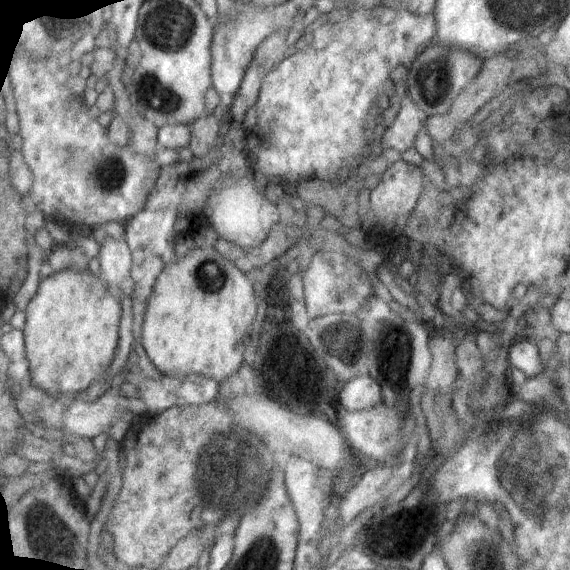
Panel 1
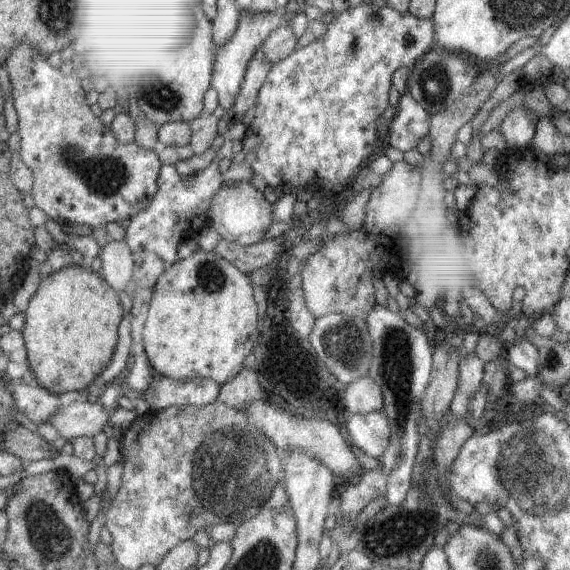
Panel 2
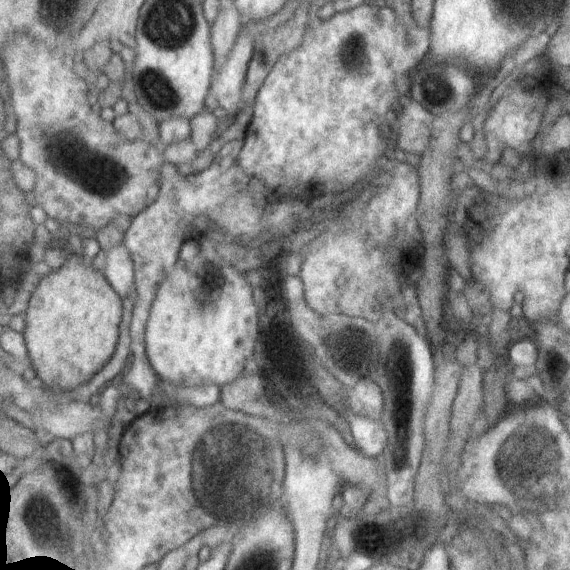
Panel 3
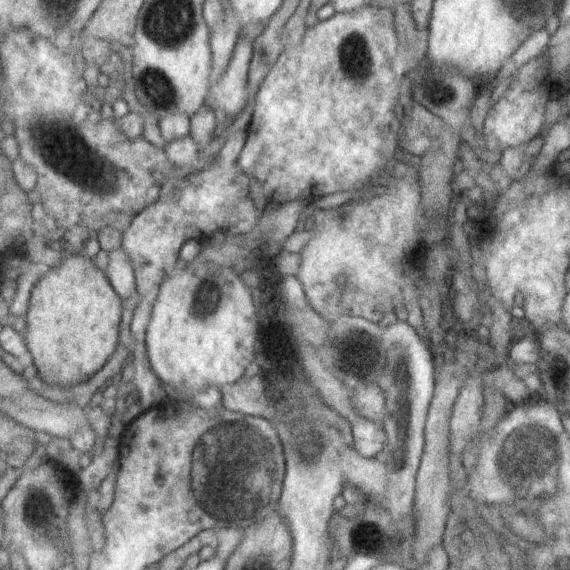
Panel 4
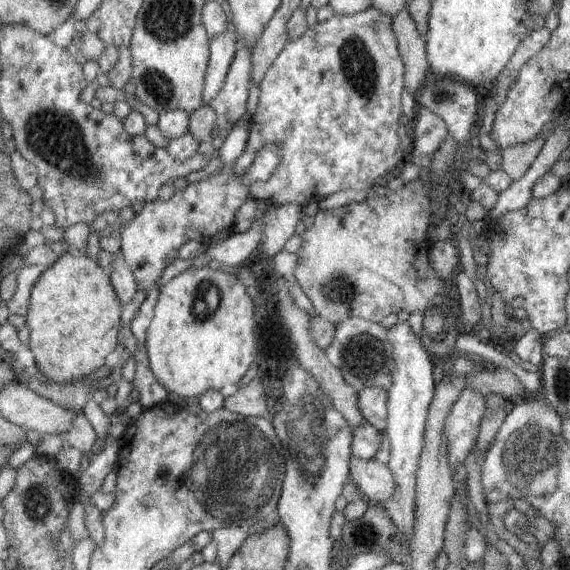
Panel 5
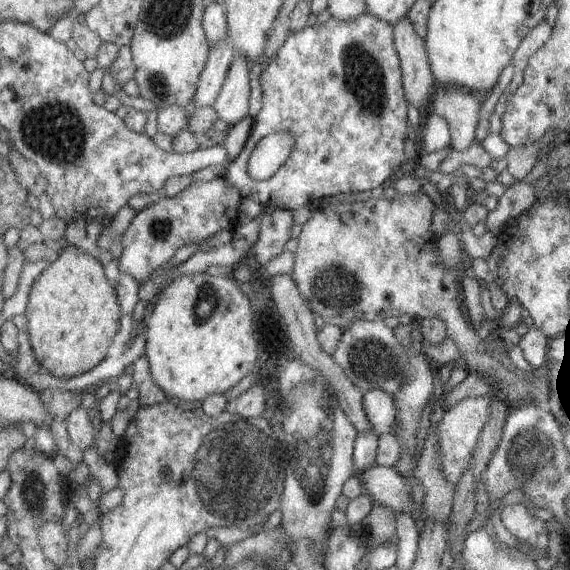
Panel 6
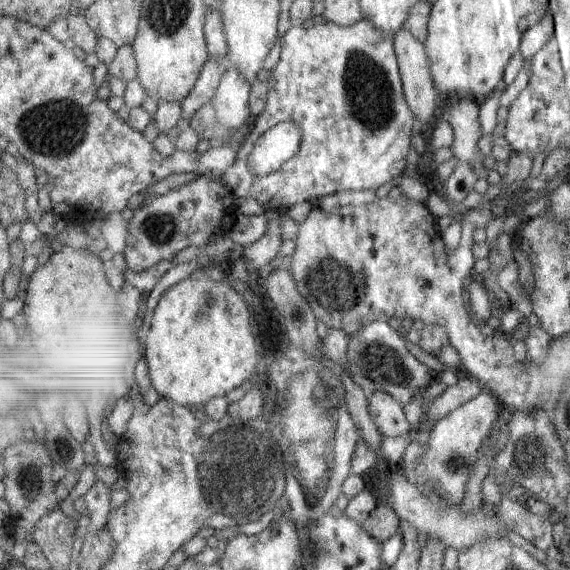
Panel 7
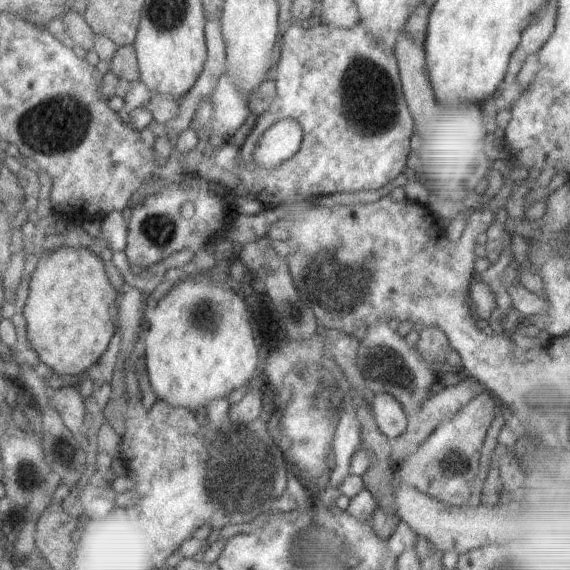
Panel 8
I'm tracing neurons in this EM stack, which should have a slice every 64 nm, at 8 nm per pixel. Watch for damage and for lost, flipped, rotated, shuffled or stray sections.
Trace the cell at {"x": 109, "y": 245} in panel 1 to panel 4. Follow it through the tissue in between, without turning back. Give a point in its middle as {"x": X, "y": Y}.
{"x": 120, "y": 273}

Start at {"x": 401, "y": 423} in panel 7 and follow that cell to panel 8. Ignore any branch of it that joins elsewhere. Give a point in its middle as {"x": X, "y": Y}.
{"x": 391, "y": 420}

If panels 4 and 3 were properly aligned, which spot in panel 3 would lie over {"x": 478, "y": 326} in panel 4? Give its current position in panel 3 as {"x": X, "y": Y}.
{"x": 478, "y": 326}

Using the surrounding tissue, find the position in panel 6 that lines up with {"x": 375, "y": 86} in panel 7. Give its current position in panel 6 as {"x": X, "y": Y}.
{"x": 375, "y": 86}

